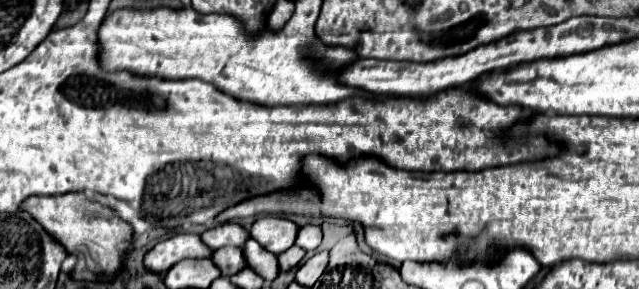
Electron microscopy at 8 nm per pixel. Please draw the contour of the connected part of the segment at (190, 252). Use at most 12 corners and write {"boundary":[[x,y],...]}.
{"boundary":[[174,235],[144,257],[154,273],[182,259],[212,259],[200,235]]}

